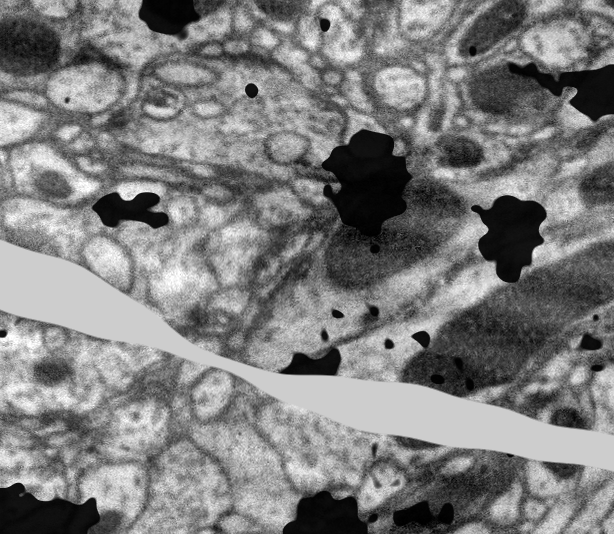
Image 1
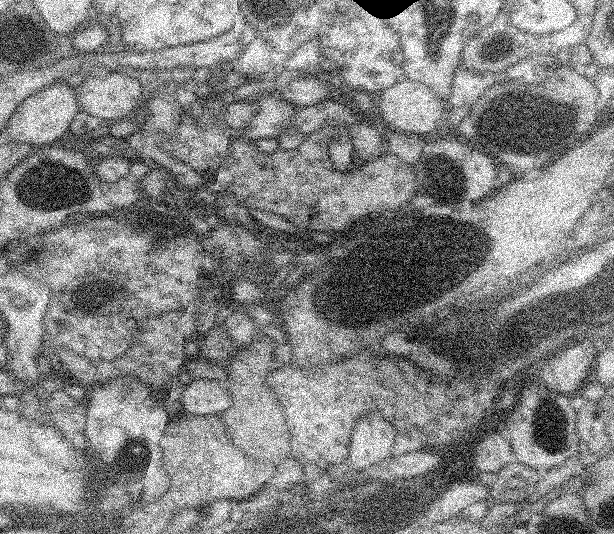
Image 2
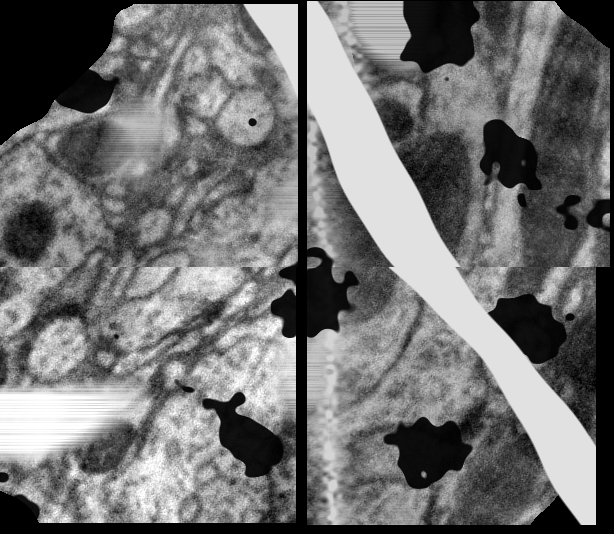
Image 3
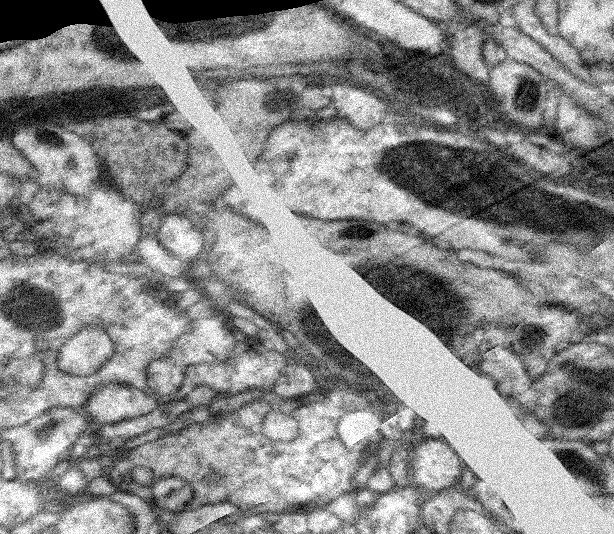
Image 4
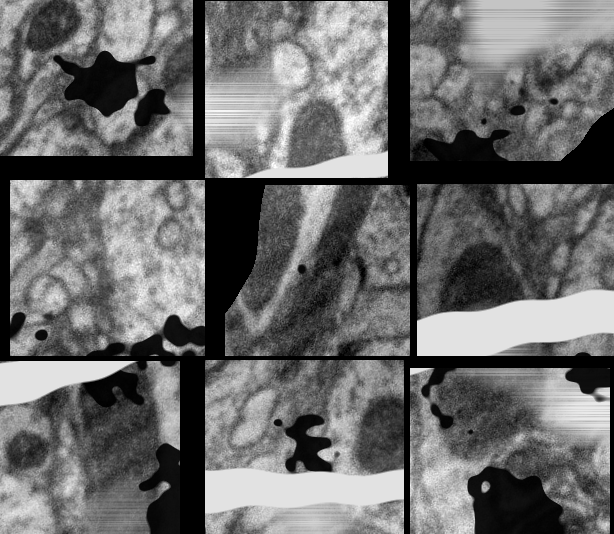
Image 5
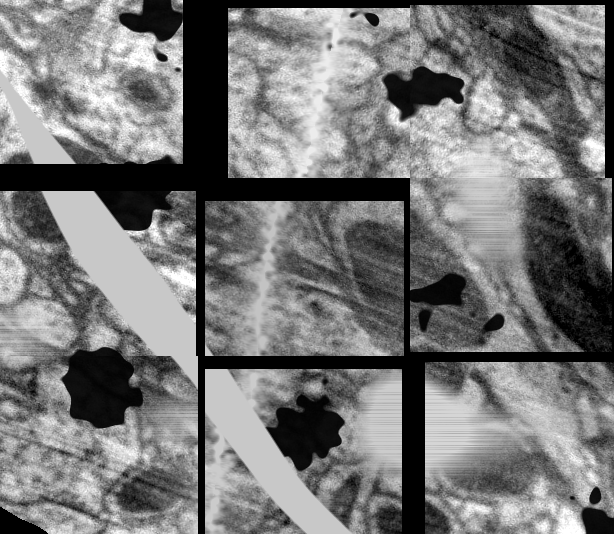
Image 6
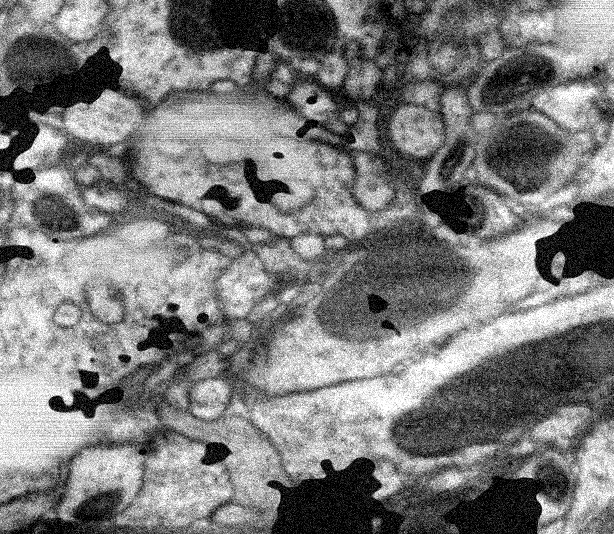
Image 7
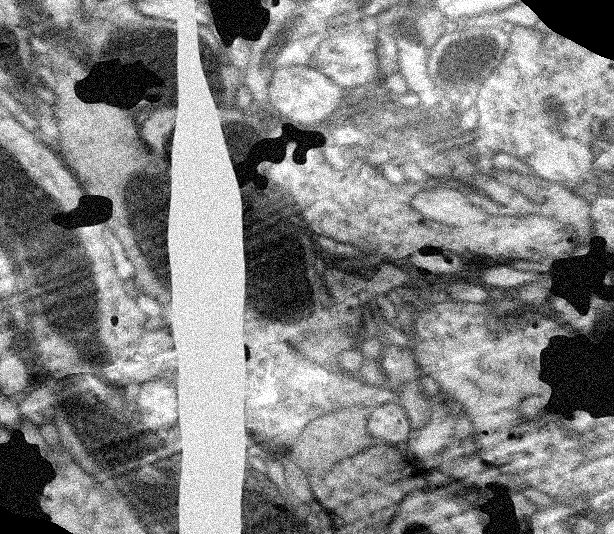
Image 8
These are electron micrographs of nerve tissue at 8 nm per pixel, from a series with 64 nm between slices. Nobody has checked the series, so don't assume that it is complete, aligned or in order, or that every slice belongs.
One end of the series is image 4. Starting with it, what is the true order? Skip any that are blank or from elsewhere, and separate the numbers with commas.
4, 1, 7, 5, 3, 8, 6, 2

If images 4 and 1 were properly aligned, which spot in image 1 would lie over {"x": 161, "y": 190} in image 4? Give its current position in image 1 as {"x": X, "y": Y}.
{"x": 198, "y": 454}

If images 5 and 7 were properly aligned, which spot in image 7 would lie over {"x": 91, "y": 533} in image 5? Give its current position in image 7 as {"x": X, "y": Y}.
{"x": 602, "y": 383}

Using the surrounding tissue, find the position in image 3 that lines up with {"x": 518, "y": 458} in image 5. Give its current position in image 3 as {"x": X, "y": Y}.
{"x": 397, "y": 133}

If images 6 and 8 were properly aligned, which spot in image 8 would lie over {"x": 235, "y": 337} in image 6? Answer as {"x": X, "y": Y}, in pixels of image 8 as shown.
{"x": 416, "y": 211}

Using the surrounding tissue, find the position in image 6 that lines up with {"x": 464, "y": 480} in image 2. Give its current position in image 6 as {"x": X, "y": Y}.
{"x": 578, "y": 121}

